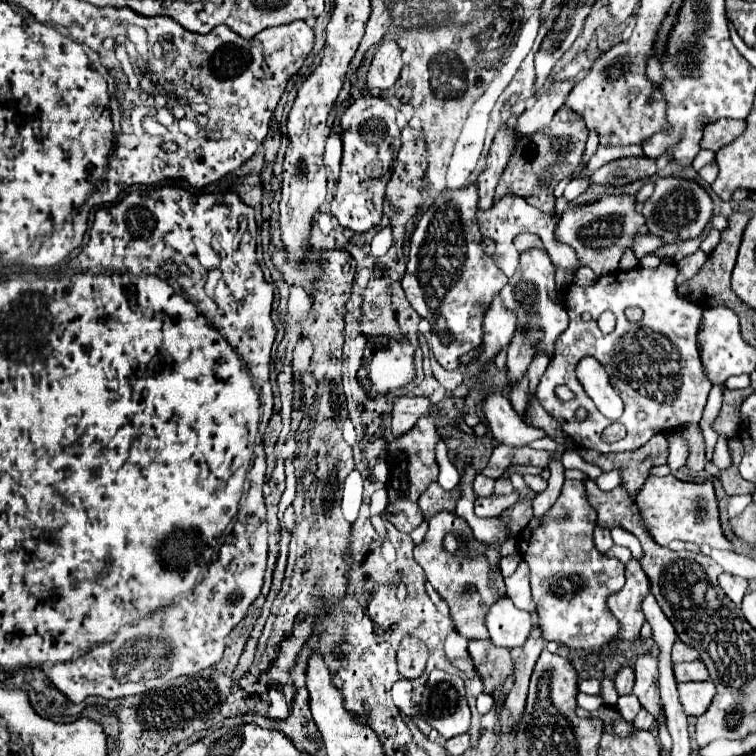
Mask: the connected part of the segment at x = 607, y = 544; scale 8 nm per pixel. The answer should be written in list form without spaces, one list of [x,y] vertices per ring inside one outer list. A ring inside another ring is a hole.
[[[595,525],[595,529],[593,529],[593,543],[595,543],[597,551],[601,551],[601,553],[609,551],[615,545],[613,539],[611,539],[611,535],[609,535],[609,531],[601,529],[599,525]]]

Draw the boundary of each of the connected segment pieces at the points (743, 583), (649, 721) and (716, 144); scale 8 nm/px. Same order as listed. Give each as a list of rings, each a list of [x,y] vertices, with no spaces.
[[[723,573],[723,575],[719,575],[719,585],[735,605],[741,605],[741,599],[743,599],[743,595],[747,591],[747,579]]]
[[[642,708],[635,718],[633,724],[636,727],[639,727],[639,729],[649,730],[655,721],[655,717],[646,709]]]
[[[717,119],[705,127],[703,139],[701,139],[701,149],[719,151],[723,145],[737,139],[743,131],[745,131],[745,121]]]

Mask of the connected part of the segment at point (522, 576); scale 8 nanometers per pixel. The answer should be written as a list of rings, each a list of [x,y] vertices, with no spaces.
[[[525,561],[519,563],[517,571],[511,577],[505,577],[505,587],[507,587],[507,597],[525,611],[535,611],[533,597],[529,593],[529,567]]]

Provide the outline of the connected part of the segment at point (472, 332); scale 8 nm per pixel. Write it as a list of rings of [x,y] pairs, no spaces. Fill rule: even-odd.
[[[471,185],[467,189],[443,191],[435,203],[423,213],[417,223],[417,229],[411,237],[411,253],[407,261],[407,275],[403,277],[403,289],[407,293],[413,309],[431,323],[433,337],[429,339],[429,347],[443,369],[459,369],[461,357],[481,345],[481,325],[485,319],[485,309],[489,301],[505,287],[507,277],[497,269],[495,261],[483,253],[481,249],[481,231],[477,227],[477,187]]]

